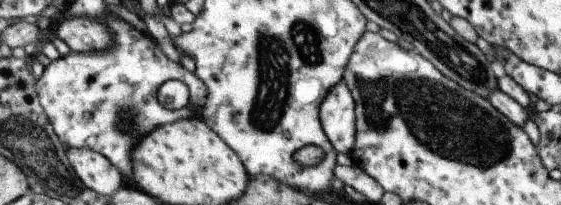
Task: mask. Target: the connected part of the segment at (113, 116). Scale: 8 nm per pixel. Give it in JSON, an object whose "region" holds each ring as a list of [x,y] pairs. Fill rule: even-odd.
{"region":[[[123,19],[104,20],[113,33],[115,45],[103,51],[77,52],[72,50],[45,68],[45,73],[37,82],[41,104],[47,116],[55,125],[56,133],[68,148],[92,148],[104,154],[126,177],[128,184],[135,185],[135,151],[151,133],[159,127],[200,115],[209,98],[209,89],[197,72],[190,72],[182,64],[174,62],[162,46],[148,33],[138,31]],[[169,81],[186,82],[191,89],[190,106],[181,110],[169,110],[159,100],[162,86]]]}

